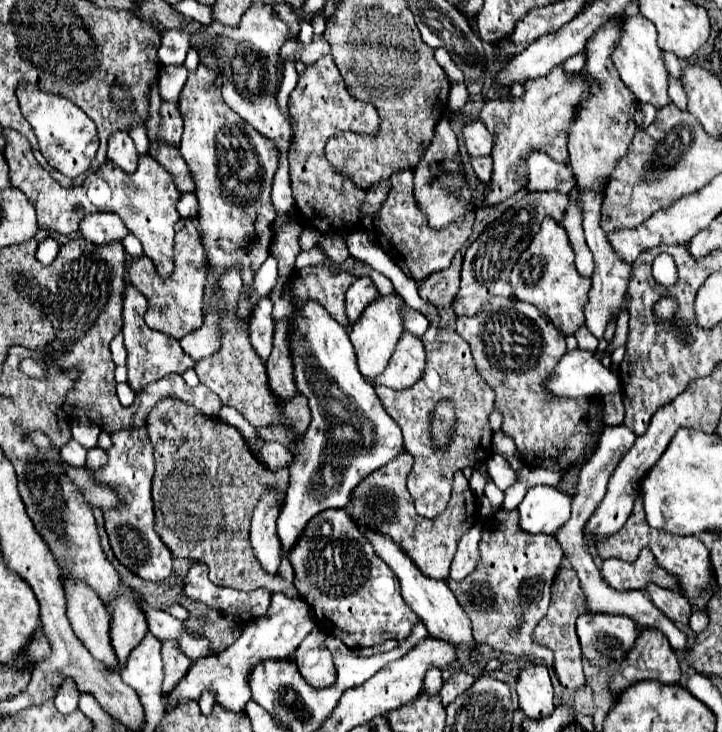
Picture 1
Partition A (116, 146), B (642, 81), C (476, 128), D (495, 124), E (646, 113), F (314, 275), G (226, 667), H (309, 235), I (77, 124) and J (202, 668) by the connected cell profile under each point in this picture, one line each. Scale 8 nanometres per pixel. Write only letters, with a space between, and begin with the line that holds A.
A
B
C
D
E
F
G J
H
I

